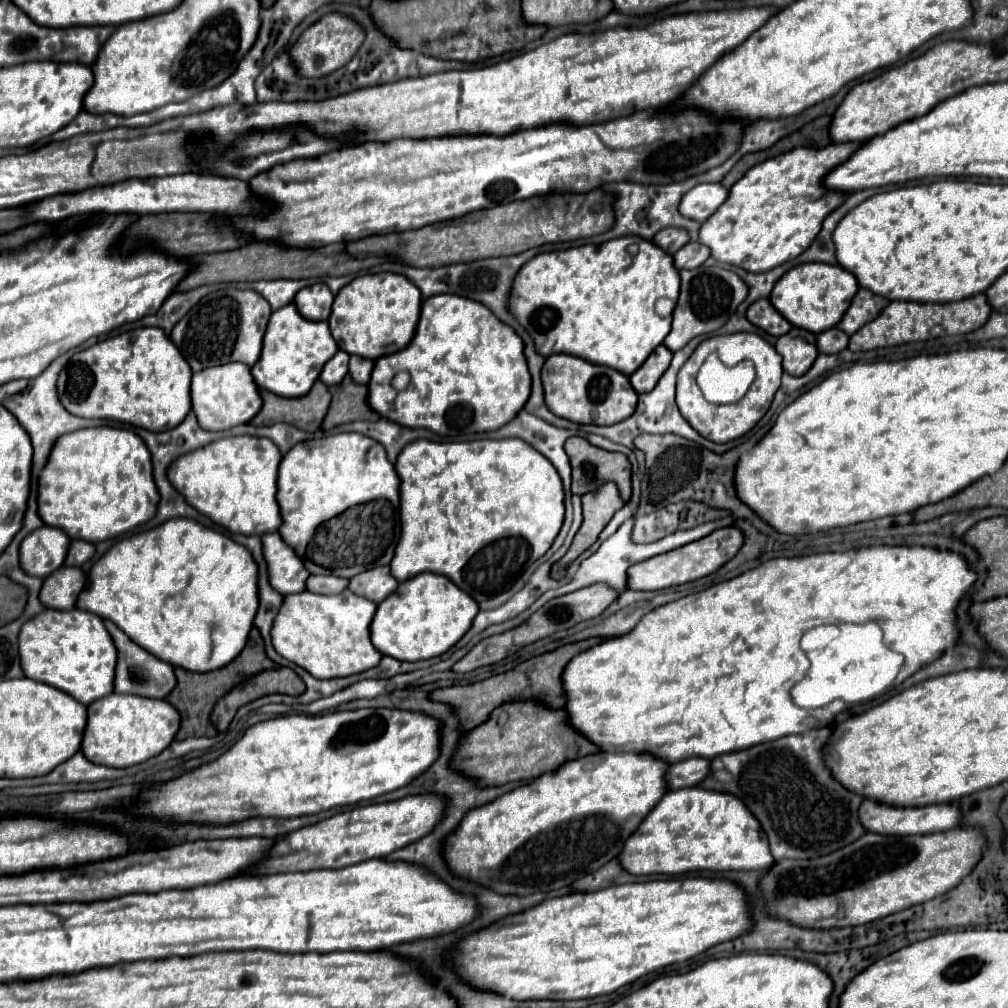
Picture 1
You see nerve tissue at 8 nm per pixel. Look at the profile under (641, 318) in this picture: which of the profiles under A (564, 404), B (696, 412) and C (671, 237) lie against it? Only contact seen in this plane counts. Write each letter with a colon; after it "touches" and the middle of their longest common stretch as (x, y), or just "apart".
A: touches (589, 361)
B: apart
C: touches (661, 248)

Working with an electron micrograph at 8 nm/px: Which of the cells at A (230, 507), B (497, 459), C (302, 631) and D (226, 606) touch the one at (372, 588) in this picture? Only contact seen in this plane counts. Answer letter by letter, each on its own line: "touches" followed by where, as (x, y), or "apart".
A: apart
B: touches (393, 575)
C: touches (362, 596)
D: apart

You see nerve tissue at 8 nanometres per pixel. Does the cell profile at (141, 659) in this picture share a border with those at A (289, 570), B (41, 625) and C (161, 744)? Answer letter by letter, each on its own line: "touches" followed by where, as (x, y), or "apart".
A: apart
B: touches (115, 653)
C: touches (139, 695)

